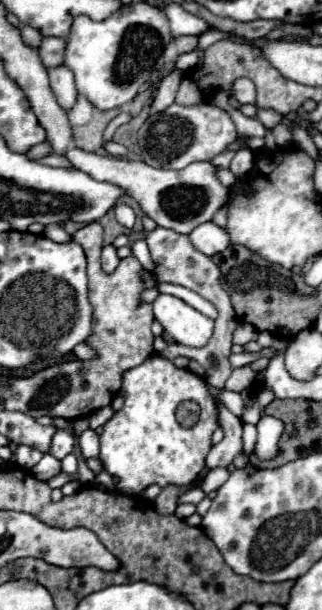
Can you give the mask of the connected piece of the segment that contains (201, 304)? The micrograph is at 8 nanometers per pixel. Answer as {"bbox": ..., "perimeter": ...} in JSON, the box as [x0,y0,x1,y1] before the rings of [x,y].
{"bbox":[150,275,218,319],"perimeter":[[[150,275],[150,279],[154,281],[154,285],[156,285],[156,289],[158,289],[160,293],[170,293],[170,295],[174,295],[174,297],[180,297],[182,301],[186,301],[188,305],[192,305],[194,309],[198,309],[200,313],[204,313],[204,315],[208,315],[208,317],[212,317],[212,319],[218,317],[216,307],[214,307],[210,301],[206,301],[204,297],[200,297],[198,293],[194,293],[194,291],[190,291],[190,289],[186,289],[186,287],[180,287],[180,285],[158,283],[154,275]]]}

